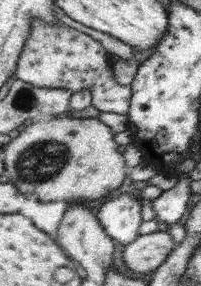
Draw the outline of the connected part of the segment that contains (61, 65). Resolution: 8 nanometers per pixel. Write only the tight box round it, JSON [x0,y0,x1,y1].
[16,18,133,115]

